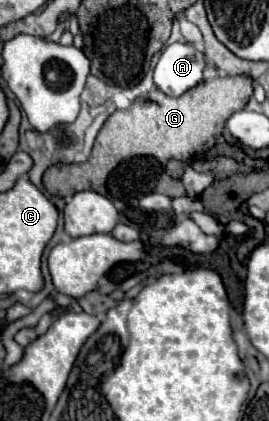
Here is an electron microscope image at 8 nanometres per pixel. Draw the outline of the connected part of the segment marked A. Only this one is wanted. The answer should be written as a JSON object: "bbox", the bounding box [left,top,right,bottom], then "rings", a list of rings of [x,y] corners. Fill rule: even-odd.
{"bbox":[154,42,204,96],"rings":[[[188,42],[170,44],[154,68],[154,84],[168,96],[180,96],[204,80],[204,68],[202,50]]]}

